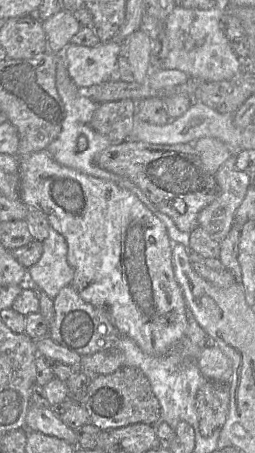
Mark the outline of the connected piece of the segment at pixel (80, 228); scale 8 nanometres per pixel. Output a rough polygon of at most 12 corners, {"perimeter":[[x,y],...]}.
{"perimeter":[[19,157],[71,285],[149,355],[187,305],[164,223],[112,181]]}

